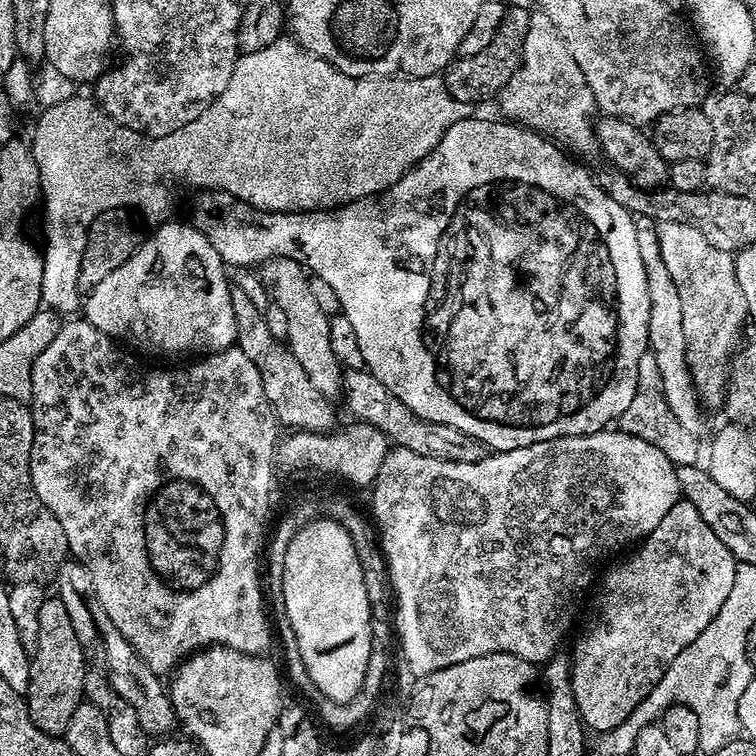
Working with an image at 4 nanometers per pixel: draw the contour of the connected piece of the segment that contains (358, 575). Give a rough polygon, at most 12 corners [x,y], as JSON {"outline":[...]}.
{"outline":[[336,520],[286,550],[284,615],[307,679],[350,700],[372,646],[358,550]]}

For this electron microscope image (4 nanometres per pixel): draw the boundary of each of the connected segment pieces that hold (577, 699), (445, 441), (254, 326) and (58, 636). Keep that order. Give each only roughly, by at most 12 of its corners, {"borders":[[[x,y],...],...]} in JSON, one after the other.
{"borders":[[[681,499],[570,651],[608,732],[722,610],[738,561]],[[364,368],[342,376],[353,421],[426,458],[478,462],[471,431],[418,419]],[[229,287],[236,344],[285,429],[330,432],[336,412],[258,306]],[[59,595],[39,607],[30,722],[63,737],[86,657]]]}

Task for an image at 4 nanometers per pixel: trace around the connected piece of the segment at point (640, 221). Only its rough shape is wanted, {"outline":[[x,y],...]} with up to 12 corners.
{"outline":[[636,216],[650,298],[649,351],[671,413],[702,432],[704,412],[685,361],[682,302],[658,244]]}

